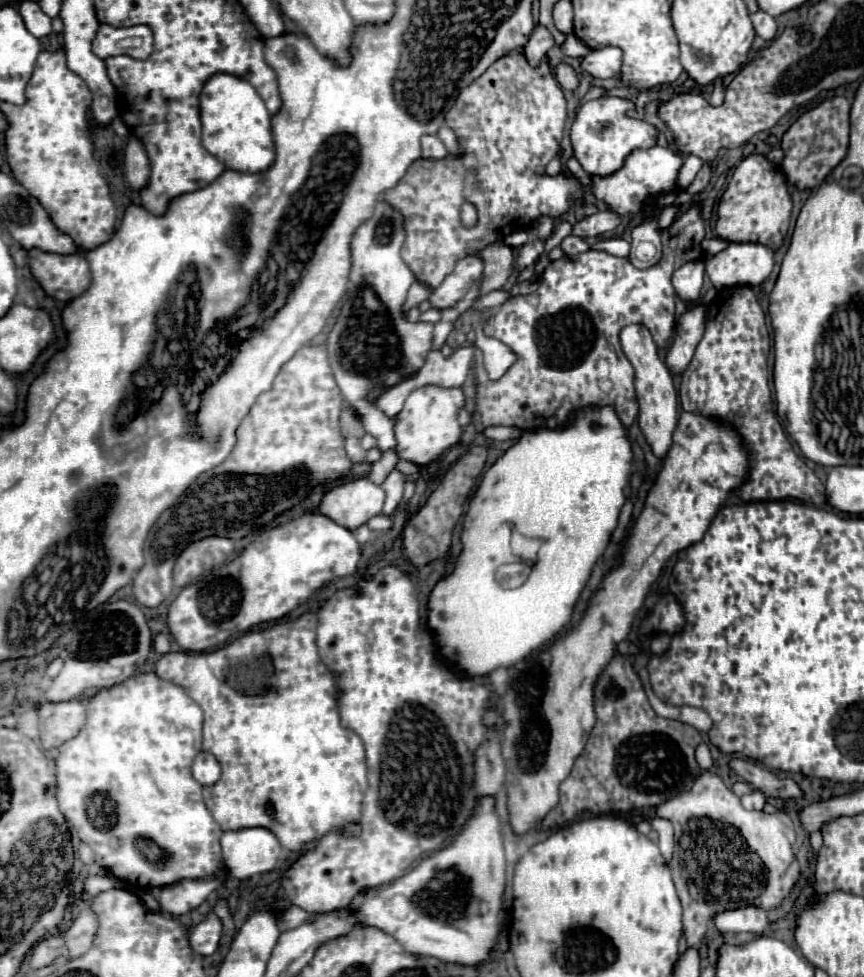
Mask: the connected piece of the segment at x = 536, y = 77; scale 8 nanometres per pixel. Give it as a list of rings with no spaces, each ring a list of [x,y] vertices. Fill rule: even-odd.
[[[520,51],[498,59],[482,77],[460,91],[454,107],[446,113],[446,125],[454,129],[464,153],[460,157],[448,155],[440,161],[418,159],[408,167],[400,185],[384,193],[384,199],[404,215],[406,241],[402,245],[402,259],[420,283],[436,289],[450,275],[462,255],[482,251],[486,245],[504,235],[528,229],[530,223],[542,215],[550,215],[554,219],[564,215],[568,199],[582,201],[576,179],[568,179],[564,175],[544,175],[544,167],[560,149],[560,129],[564,119],[566,99],[546,59],[534,69]],[[464,201],[474,203],[478,209],[478,225],[472,229],[466,229],[460,223],[460,207]]]

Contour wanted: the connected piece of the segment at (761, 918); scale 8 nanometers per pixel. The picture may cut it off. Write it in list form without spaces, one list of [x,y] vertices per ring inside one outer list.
[[[742,907],[734,911],[724,911],[722,915],[714,917],[714,925],[718,931],[726,933],[752,933],[752,935],[762,935],[768,929],[768,915],[760,907]]]

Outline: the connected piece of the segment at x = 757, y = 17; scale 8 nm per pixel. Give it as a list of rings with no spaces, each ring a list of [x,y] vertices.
[[[758,11],[758,13],[752,13],[750,17],[752,17],[752,23],[754,23],[756,33],[758,33],[762,39],[770,41],[770,39],[776,37],[778,25],[776,25],[776,19],[774,19],[772,15],[768,15],[766,11]]]

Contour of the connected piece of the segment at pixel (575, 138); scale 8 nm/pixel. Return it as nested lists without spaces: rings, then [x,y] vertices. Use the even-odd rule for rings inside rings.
[[[600,97],[586,101],[572,123],[572,147],[574,147],[574,157],[580,161],[584,171],[588,175],[596,177],[608,177],[624,167],[626,157],[638,149],[638,147],[654,147],[658,139],[658,131],[654,125],[646,121],[638,121],[626,115],[628,107],[636,107],[632,101],[622,99],[622,97]]]

